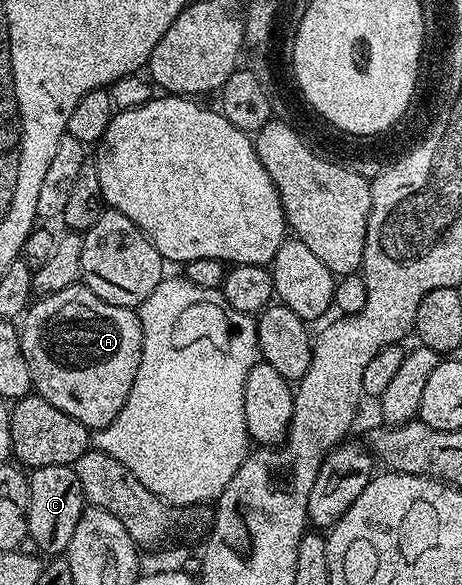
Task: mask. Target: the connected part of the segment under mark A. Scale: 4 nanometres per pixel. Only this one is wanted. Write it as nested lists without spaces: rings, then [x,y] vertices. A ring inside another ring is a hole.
[[[78,284],[63,288],[63,292],[38,297],[24,315],[19,333],[21,351],[31,372],[32,389],[43,400],[47,400],[47,404],[59,408],[59,412],[68,418],[79,420],[79,424],[83,424],[90,432],[102,430],[111,424],[111,420],[115,420],[115,416],[119,416],[135,384],[143,352],[143,328],[136,309],[107,304],[107,300],[99,300],[95,292]]]

